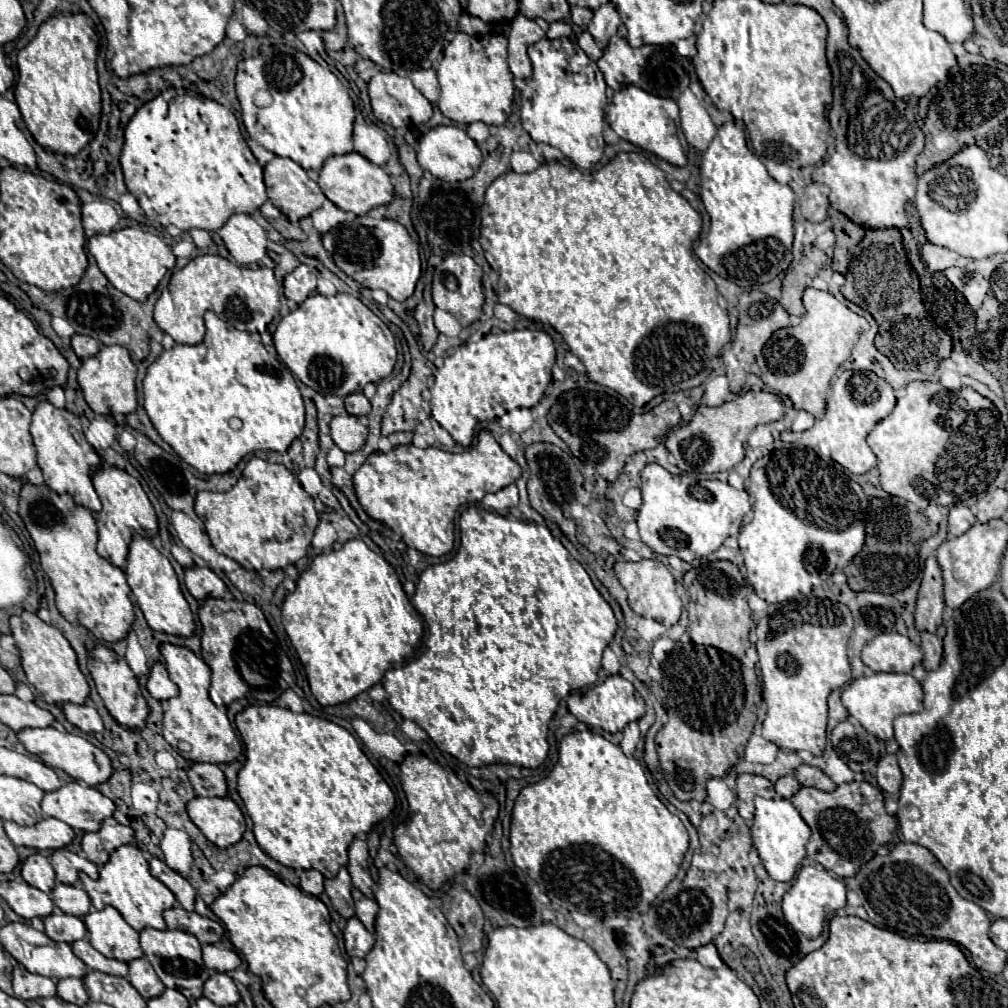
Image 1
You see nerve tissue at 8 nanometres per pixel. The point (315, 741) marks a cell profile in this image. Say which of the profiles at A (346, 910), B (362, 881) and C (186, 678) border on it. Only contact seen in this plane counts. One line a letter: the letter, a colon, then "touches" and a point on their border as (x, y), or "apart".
A: touches (336, 873)
B: touches (348, 847)
C: touches (239, 739)

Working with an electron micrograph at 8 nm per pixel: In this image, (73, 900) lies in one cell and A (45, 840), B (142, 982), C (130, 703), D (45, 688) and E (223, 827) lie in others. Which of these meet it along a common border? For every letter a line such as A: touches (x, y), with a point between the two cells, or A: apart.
A: apart
B: apart
C: apart
D: apart
E: apart

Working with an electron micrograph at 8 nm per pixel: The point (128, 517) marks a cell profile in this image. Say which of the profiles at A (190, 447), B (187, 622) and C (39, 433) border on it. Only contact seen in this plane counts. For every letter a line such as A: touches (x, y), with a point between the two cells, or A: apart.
A: apart
B: touches (129, 544)
C: touches (95, 489)

